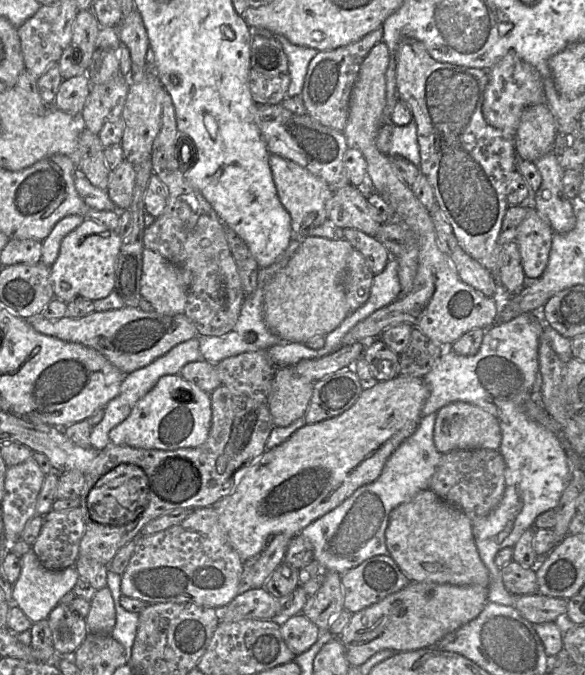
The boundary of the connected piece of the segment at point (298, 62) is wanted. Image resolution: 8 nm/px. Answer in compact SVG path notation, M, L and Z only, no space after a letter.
M265 28L252 29L255 34L268 38L275 38L282 44L283 50L288 59L288 69L290 74L287 97L301 95L308 65L319 51L314 48L295 45L283 35L271 32Z

